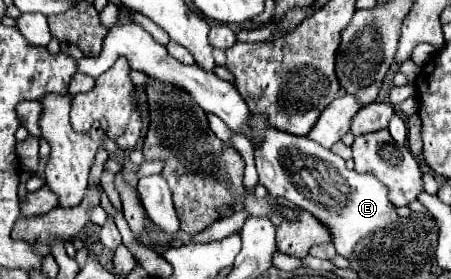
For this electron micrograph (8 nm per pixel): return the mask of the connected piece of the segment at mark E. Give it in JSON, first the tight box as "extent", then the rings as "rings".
{"extent":[252,115,400,257],"rings":[[[260,115],[252,117],[252,127],[264,137],[262,147],[256,149],[256,169],[260,183],[270,195],[280,195],[298,207],[308,207],[308,213],[330,231],[332,243],[340,255],[350,257],[356,239],[374,235],[376,231],[386,229],[390,223],[398,223],[400,217],[388,199],[388,189],[380,185],[376,177],[368,173],[356,173],[354,169],[350,171],[342,157],[316,145],[308,137],[268,129],[264,117]]]}

